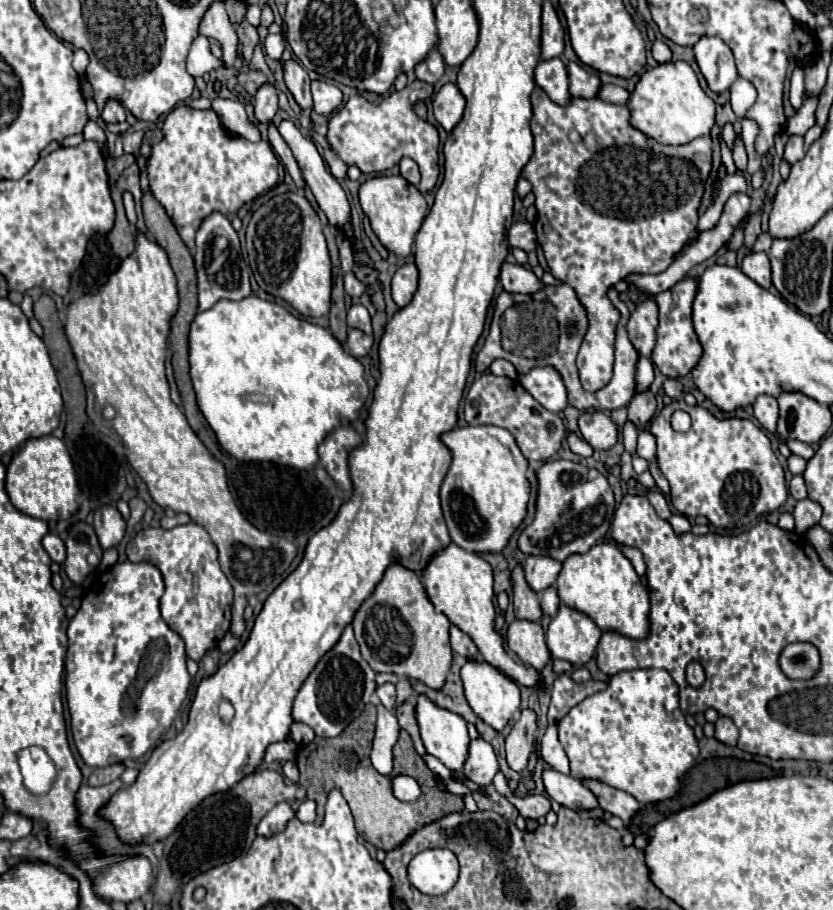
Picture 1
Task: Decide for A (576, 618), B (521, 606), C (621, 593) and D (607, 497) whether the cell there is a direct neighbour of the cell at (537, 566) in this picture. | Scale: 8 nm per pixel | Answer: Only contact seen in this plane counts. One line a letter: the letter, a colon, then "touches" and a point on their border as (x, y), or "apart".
A: apart
B: touches (526, 581)
C: touches (559, 573)
D: touches (546, 555)

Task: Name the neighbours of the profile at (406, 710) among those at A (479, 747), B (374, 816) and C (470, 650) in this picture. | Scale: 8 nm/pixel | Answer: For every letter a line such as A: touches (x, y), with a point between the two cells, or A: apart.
A: apart
B: touches (412, 742)
C: apart

